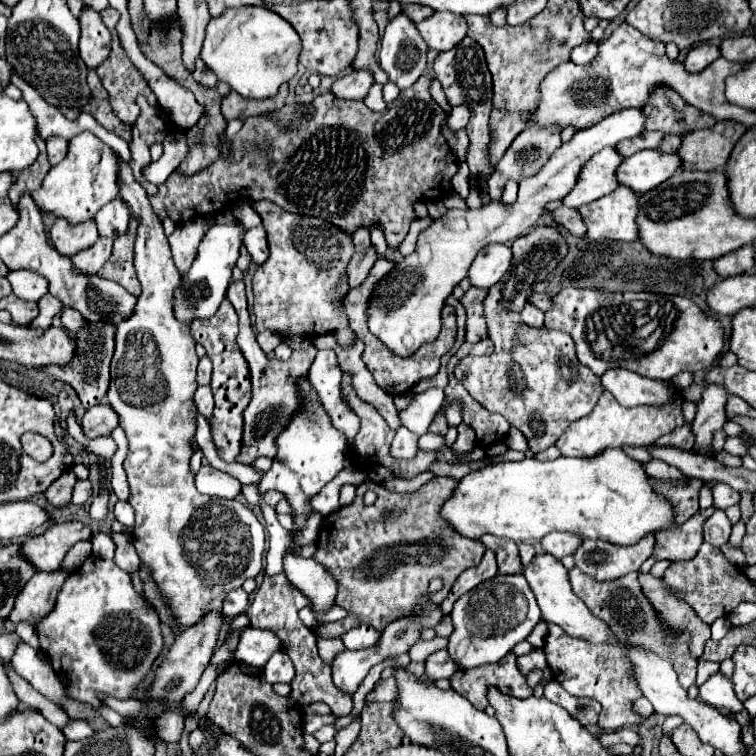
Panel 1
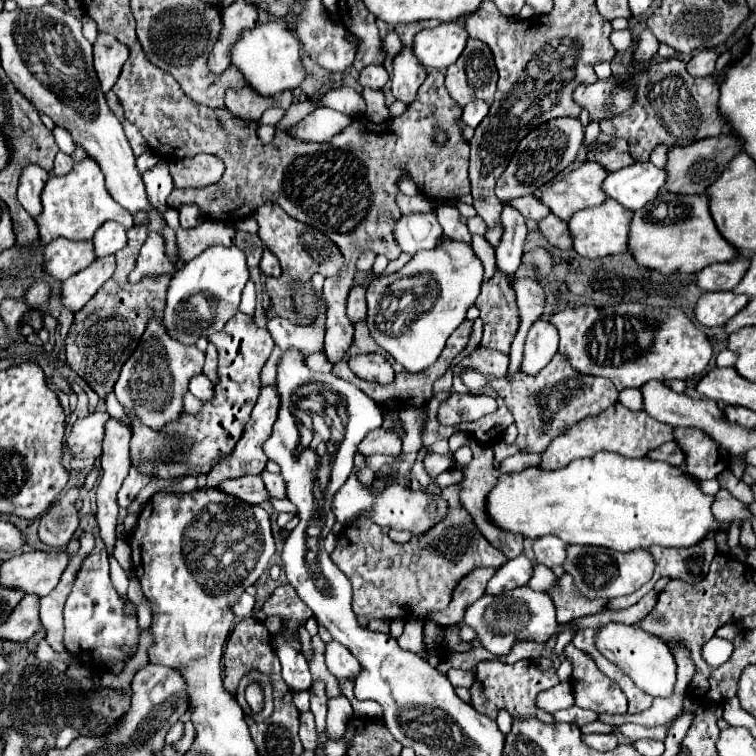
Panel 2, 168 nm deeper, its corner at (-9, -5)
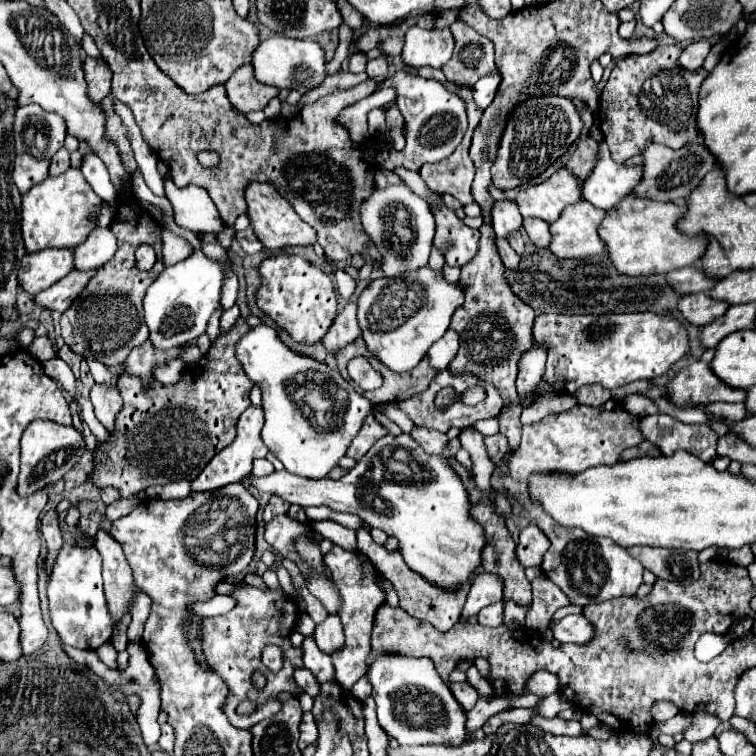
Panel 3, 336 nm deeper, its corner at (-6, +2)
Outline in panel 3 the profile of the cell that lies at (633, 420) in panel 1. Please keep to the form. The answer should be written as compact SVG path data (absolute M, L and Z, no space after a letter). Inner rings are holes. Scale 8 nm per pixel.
M608 400L606 404L594 408L576 404L568 412L550 414L540 422L528 424L522 430L520 446L508 456L510 476L518 482L526 482L530 474L580 474L592 466L612 466L616 464L622 450L638 446L642 442L638 418L624 410L622 404Z

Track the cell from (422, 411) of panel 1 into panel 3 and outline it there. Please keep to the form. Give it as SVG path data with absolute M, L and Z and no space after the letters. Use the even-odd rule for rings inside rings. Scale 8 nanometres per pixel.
M388 434L380 438L368 450L368 454L340 480L330 480L330 478L310 480L310 478L290 474L286 470L272 472L270 476L264 478L250 476L250 480L258 490L276 494L288 500L290 504L300 504L300 506L326 504L336 512L350 512L360 516L368 526L376 526L384 530L388 536L396 536L398 552L402 554L406 566L410 566L410 570L414 570L416 574L422 574L426 582L438 586L440 590L450 590L450 588L460 590L472 578L474 572L484 572L482 550L486 546L484 528L474 518L452 518L450 514L450 512L470 512L472 508L466 486L462 484L456 470L450 466L450 460L456 456L460 448L459 437L456 437L449 441L442 454L430 456L418 446L418 442L410 438L410 434L402 434L402 436ZM386 446L398 446L398 448L406 446L402 450L406 460L404 462L394 460L392 452L400 452L400 450L398 448L386 450ZM374 454L380 454L380 458L374 460L374 476L384 474L388 480L394 482L370 482L370 478L366 478L366 470L370 470L370 458L374 458ZM420 462L426 462L430 470ZM430 474L434 474L434 478L430 478ZM398 482L424 482L424 484L398 484ZM438 508L440 514L436 512Z

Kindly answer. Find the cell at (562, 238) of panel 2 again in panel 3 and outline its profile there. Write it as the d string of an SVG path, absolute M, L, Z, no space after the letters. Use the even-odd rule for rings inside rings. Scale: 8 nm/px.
M526 218L524 230L526 230L526 234L534 246L546 248L550 244L550 230L548 230L546 222L540 222L538 218Z

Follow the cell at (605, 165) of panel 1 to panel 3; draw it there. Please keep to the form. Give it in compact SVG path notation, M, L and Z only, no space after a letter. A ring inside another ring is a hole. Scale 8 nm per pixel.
M562 168L554 172L546 182L520 190L514 200L524 218L540 218L550 224L566 206L582 198L580 186L582 184Z

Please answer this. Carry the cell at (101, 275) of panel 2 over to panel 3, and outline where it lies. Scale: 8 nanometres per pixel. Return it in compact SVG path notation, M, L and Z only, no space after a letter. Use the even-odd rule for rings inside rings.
M72 270L68 276L52 284L34 296L34 304L52 312L64 312L72 300L86 288L86 282L94 276L94 272L78 272Z

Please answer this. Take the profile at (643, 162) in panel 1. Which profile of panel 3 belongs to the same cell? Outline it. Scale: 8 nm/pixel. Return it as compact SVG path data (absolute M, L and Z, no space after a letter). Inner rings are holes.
M602 140L596 164L590 176L582 182L582 198L592 206L598 206L600 210L608 212L634 190L640 178L642 178L640 166L628 168L624 164L616 164L610 158L606 142Z

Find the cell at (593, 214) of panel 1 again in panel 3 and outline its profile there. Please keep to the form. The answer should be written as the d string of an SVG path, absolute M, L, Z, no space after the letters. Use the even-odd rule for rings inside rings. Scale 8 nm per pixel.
M580 200L576 204L570 204L562 210L560 218L556 222L550 224L550 234L552 234L552 240L550 240L550 246L548 250L556 256L556 258L588 258L588 256L596 256L596 254L602 254L604 252L604 244L598 236L598 226L604 218L604 210L598 210L594 208L590 202L586 200Z

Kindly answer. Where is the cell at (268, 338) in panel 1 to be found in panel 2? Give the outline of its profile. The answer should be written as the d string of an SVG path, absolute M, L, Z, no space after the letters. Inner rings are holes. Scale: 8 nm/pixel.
M275 347L275 349L273 349L273 353L271 353L271 357L269 357L269 361L267 361L267 363L265 363L265 367L263 367L263 385L267 385L267 383L273 383L273 381L275 381L279 359L281 359L281 349L279 349L279 347Z

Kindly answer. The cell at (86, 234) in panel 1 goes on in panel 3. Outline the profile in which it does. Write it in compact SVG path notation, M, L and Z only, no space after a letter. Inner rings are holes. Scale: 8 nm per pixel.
M52 248L28 254L20 262L18 284L28 294L38 294L56 284L60 278L64 278L72 270L72 260L74 254L66 248Z

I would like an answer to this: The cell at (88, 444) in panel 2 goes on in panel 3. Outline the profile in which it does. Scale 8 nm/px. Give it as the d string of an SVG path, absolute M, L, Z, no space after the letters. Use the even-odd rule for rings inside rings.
M34 420L22 434L20 446L20 474L18 474L18 494L30 496L60 478L80 460L84 452L84 438L74 426L62 426L48 420Z

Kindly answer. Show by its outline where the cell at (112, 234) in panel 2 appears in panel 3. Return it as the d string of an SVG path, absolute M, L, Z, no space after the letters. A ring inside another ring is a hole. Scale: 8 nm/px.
M96 228L86 242L74 248L74 270L96 270L116 252L116 240L110 228Z

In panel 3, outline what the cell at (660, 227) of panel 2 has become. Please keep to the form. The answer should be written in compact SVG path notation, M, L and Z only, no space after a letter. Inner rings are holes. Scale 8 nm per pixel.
M634 194L622 198L614 210L606 212L598 234L606 244L606 252L618 274L626 276L650 276L650 274L666 274L670 270L678 270L684 266L698 264L706 250L706 238L684 236L676 222L684 214L686 206L652 202L648 198L638 198Z

